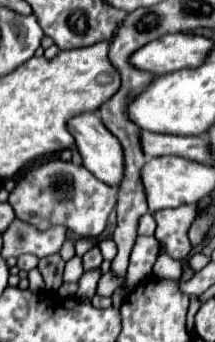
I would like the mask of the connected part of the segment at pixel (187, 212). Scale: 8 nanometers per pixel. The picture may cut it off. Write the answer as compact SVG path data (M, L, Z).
M181 206L181 208L167 208L153 212L157 230L155 238L161 242L163 250L175 258L185 260L191 252L191 242L187 238L187 230L197 216L197 206Z

